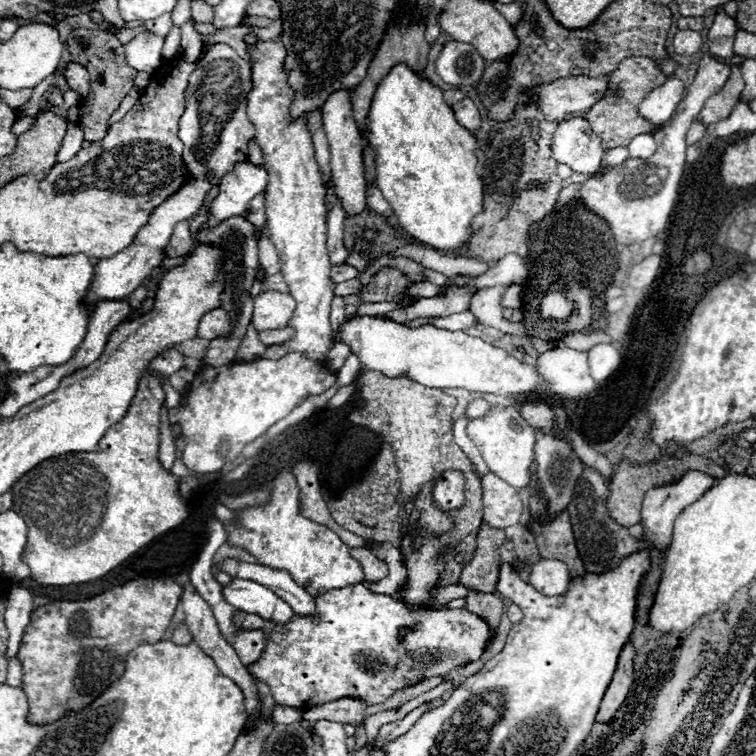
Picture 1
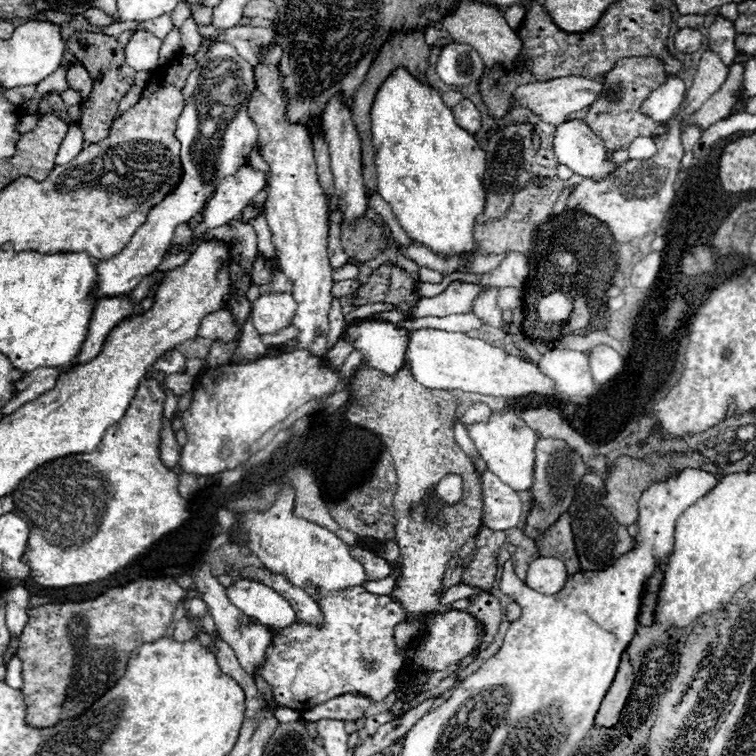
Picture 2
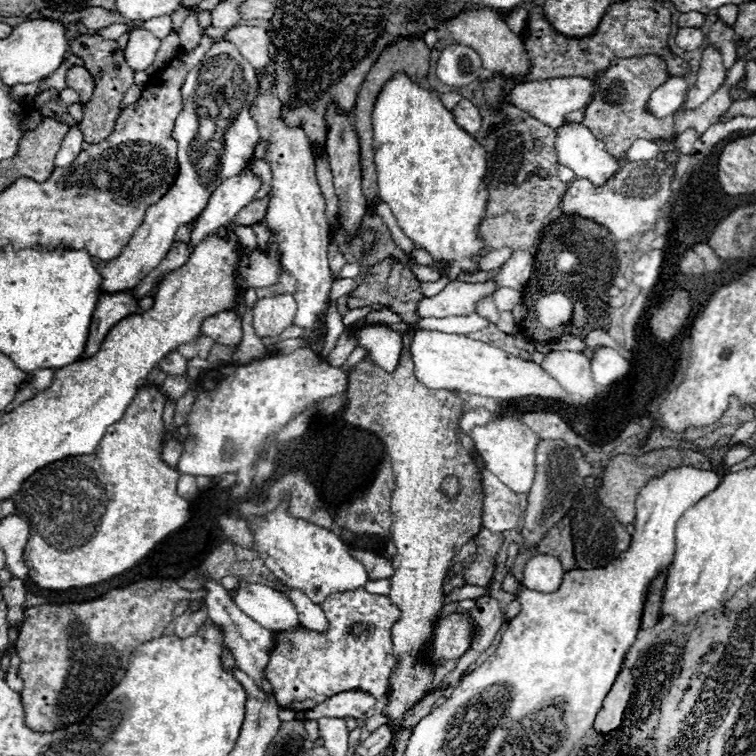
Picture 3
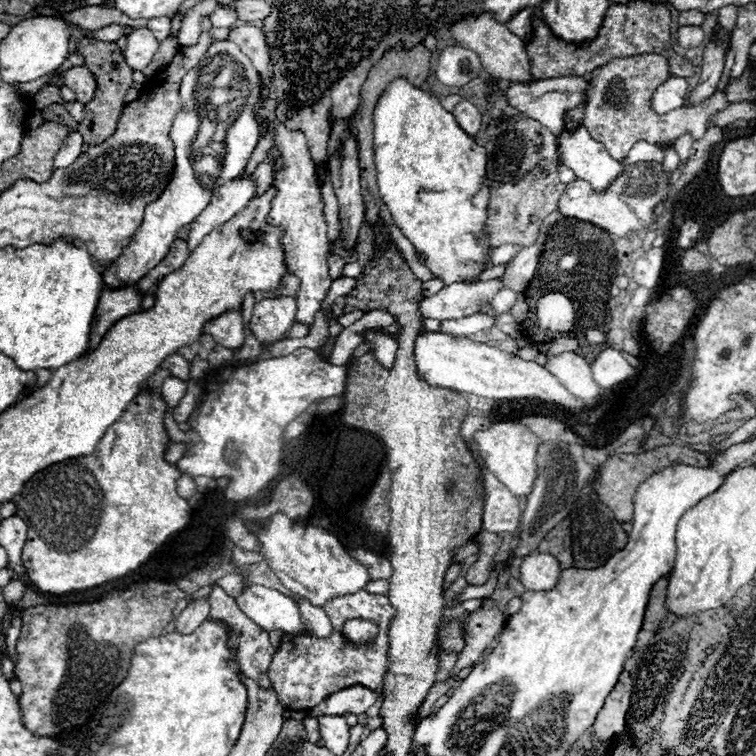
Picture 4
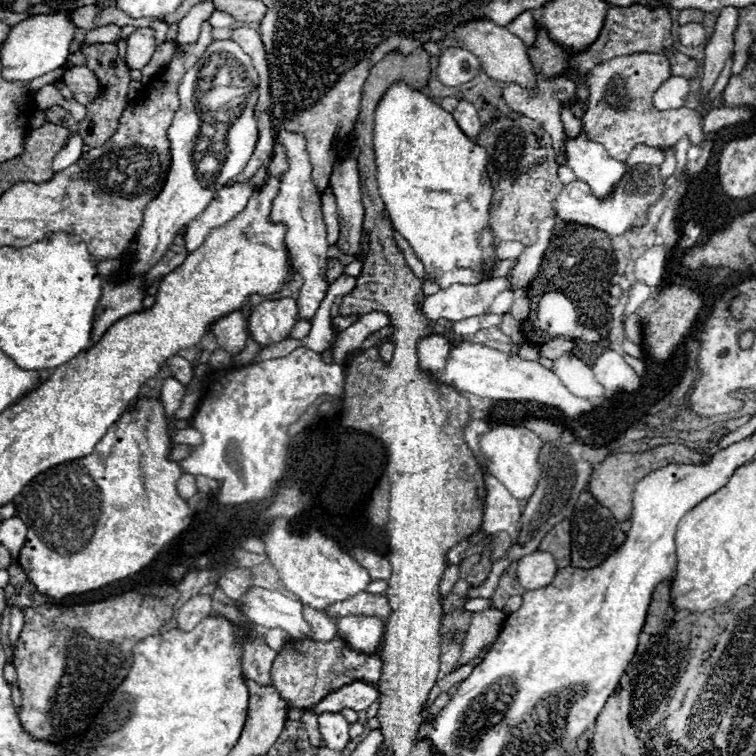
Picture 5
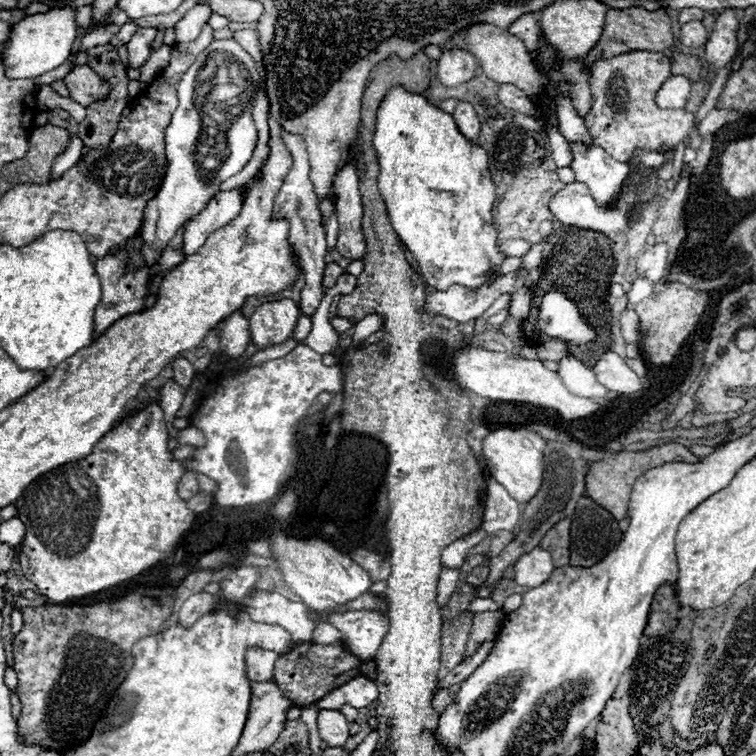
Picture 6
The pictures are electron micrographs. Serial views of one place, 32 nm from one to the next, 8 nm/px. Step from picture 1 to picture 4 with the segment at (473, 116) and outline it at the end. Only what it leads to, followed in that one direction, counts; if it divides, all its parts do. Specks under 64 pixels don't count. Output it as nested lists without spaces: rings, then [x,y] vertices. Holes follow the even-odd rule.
[[[460,100],[460,104],[452,110],[456,122],[462,126],[462,130],[466,130],[466,134],[470,136],[476,136],[480,126],[482,126],[482,120],[480,120],[480,112],[478,108],[468,102],[468,100]]]

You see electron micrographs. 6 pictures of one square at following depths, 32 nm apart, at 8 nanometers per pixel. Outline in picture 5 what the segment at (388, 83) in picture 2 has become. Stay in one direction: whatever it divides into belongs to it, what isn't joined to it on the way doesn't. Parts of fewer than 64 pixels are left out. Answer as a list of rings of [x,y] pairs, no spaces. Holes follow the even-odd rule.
[[[394,82],[386,94],[380,98],[378,106],[376,106],[376,116],[374,116],[374,152],[376,152],[376,166],[378,166],[378,190],[380,196],[386,204],[386,210],[390,214],[392,226],[410,242],[410,246],[414,248],[416,256],[422,260],[430,280],[436,280],[442,288],[450,286],[450,284],[478,284],[484,278],[484,272],[490,270],[494,266],[494,244],[492,244],[492,232],[488,230],[488,220],[490,220],[490,202],[492,202],[492,184],[490,180],[482,180],[486,176],[486,166],[488,166],[488,156],[486,150],[482,146],[478,146],[474,140],[470,140],[456,124],[454,116],[450,112],[446,112],[438,102],[434,102],[430,96],[426,96],[420,90],[412,90],[406,82]]]

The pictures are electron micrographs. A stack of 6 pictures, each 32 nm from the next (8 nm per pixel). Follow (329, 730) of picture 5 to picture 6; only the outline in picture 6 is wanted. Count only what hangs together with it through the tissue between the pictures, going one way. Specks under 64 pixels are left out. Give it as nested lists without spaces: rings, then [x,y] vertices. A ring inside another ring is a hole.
[[[320,710],[318,712],[318,732],[322,740],[330,748],[342,748],[346,740],[350,738],[348,734],[348,720],[340,710]]]

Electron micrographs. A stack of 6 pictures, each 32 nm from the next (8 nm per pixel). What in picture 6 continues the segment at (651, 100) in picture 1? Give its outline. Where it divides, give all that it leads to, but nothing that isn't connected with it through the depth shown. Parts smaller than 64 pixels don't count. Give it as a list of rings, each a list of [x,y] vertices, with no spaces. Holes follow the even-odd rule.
[[[670,76],[656,94],[656,104],[660,108],[680,110],[686,106],[690,96],[690,80],[686,76]]]

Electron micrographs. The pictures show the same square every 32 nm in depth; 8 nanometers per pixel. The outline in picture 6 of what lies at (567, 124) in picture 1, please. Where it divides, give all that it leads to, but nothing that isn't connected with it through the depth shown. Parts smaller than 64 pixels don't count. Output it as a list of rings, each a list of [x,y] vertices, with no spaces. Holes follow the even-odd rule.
[[[570,142],[570,150],[572,150],[572,164],[570,168],[574,170],[576,174],[576,180],[578,182],[586,182],[586,186],[590,186],[590,192],[594,194],[596,202],[612,202],[622,186],[622,180],[630,174],[630,166],[624,164],[624,162],[618,162],[614,158],[610,158],[600,146],[596,144],[590,144],[590,146],[584,146],[582,142]]]

